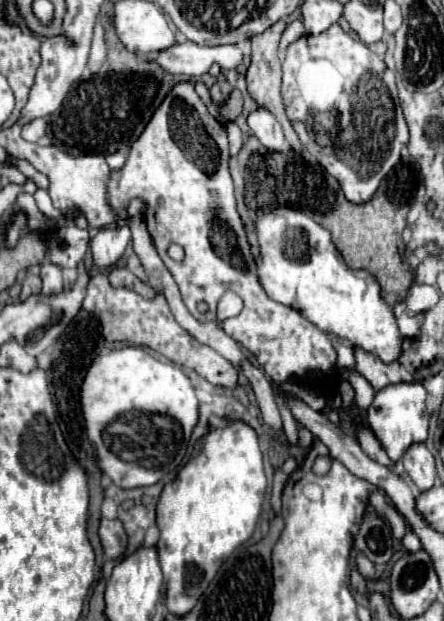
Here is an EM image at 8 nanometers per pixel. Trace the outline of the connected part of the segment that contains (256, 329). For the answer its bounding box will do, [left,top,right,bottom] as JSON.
[109,83,337,387]

